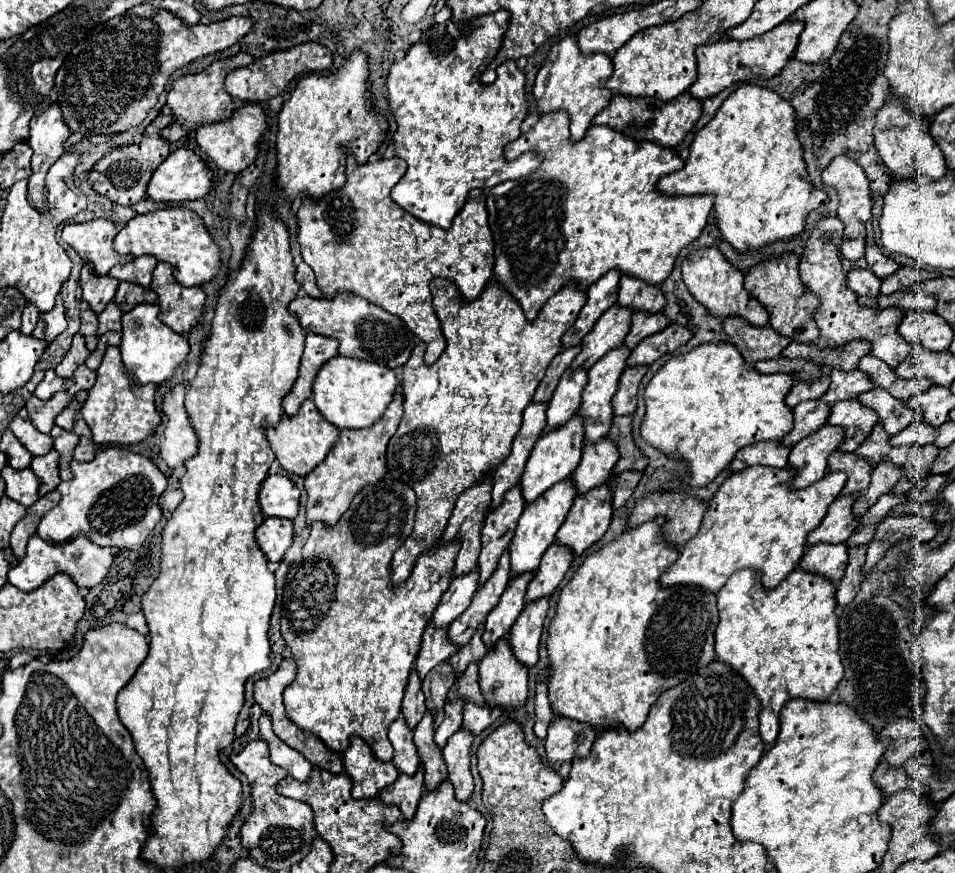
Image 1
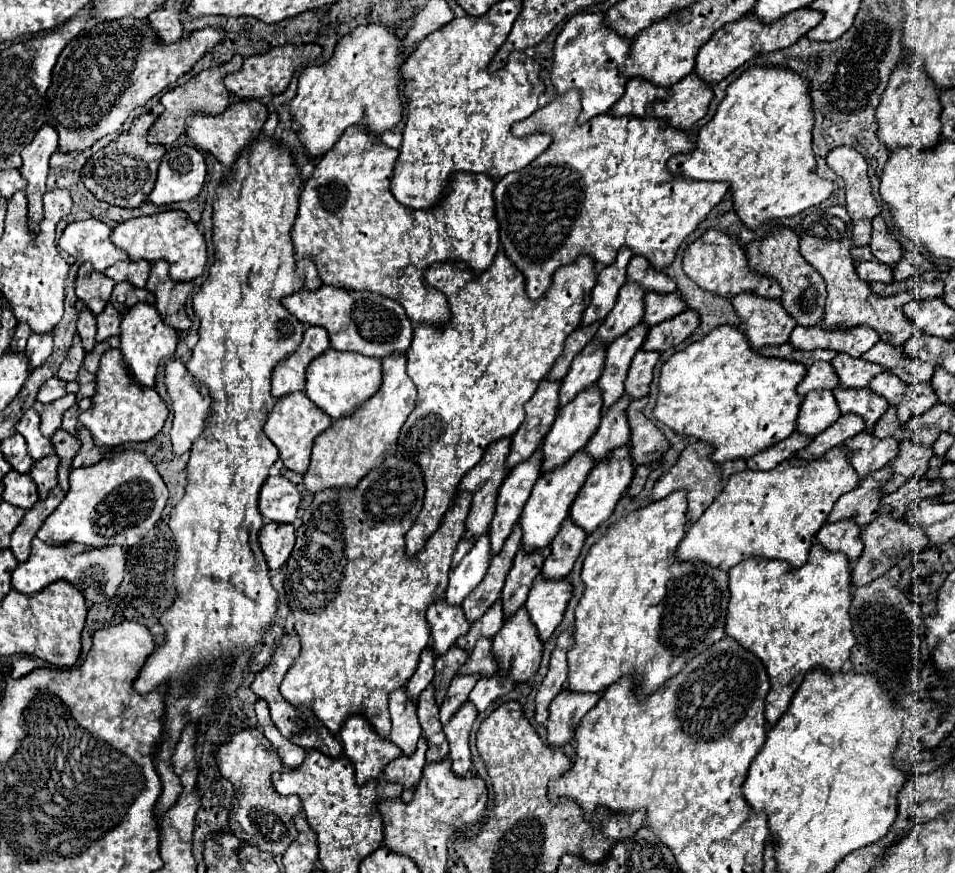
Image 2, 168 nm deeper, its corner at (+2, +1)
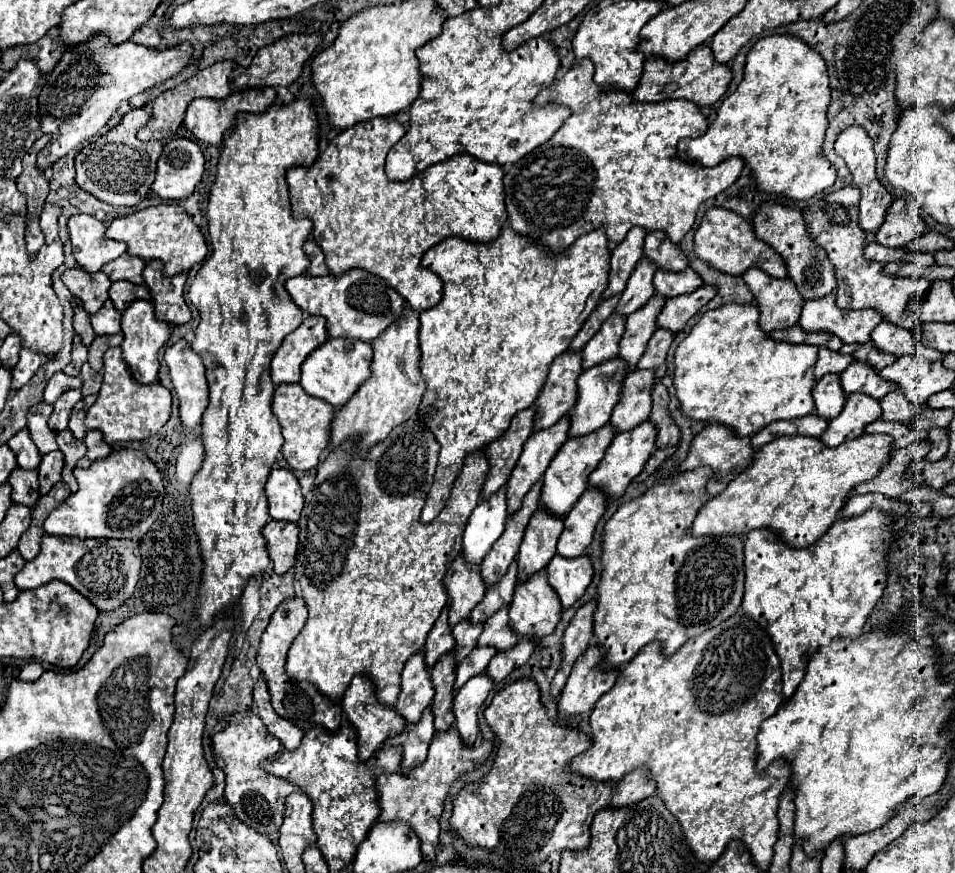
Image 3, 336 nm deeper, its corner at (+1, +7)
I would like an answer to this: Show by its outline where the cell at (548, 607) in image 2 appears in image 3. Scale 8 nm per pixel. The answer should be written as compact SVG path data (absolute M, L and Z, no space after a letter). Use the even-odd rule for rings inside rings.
M554 555L546 567L548 583L560 597L562 609L572 607L586 591L586 587L592 581L592 565L586 555L564 559L560 555Z

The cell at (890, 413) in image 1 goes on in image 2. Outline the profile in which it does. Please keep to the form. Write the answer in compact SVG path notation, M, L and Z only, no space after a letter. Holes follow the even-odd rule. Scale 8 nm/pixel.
M889 371L873 377L869 389L879 393L891 405L897 407L897 415L901 423L907 423L909 419L929 411L937 403L937 395L931 389L931 381L909 385Z

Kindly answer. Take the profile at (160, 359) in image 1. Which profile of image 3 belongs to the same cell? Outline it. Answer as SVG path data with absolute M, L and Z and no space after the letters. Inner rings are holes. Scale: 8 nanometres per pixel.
M136 299L124 313L122 313L122 333L124 333L124 341L122 341L122 355L124 361L128 363L134 379L138 383L154 383L158 379L158 351L166 345L166 341L170 339L170 323L156 319L154 313L154 305L150 301L144 299Z

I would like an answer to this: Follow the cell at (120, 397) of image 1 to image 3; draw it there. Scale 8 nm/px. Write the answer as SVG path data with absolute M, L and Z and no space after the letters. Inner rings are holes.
M110 347L104 353L102 389L96 397L96 403L88 409L84 425L88 429L100 429L108 445L120 443L120 441L142 441L156 435L164 427L164 423L170 417L170 405L172 405L172 397L164 385L138 383L122 359L122 349Z

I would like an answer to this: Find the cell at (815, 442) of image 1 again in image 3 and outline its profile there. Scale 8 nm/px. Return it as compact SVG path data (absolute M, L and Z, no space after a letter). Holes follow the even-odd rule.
M848 395L842 413L828 423L826 431L820 435L820 441L824 447L834 447L850 441L862 435L868 423L878 421L880 411L882 409L876 399L870 399L868 395Z

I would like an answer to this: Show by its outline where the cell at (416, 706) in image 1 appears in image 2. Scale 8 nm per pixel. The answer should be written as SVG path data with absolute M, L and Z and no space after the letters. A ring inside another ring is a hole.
M429 647L421 653L421 659L419 659L419 665L417 665L417 671L413 673L413 677L409 679L407 683L407 693L413 701L417 701L419 693L433 681L433 675L435 675L435 657L433 653L429 653Z

